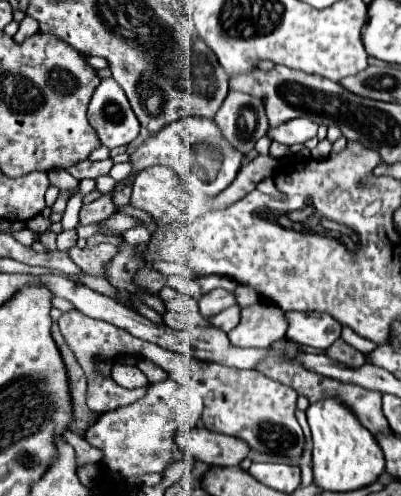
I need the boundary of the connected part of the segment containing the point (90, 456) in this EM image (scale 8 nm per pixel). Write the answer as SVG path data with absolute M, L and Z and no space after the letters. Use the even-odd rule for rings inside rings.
M67 429L67 431L65 431L65 439L67 439L69 445L75 447L79 465L85 465L85 463L99 463L99 461L101 461L101 457L103 457L101 451L95 449L95 447L91 447L91 445L85 441L85 437L79 435L77 431Z

